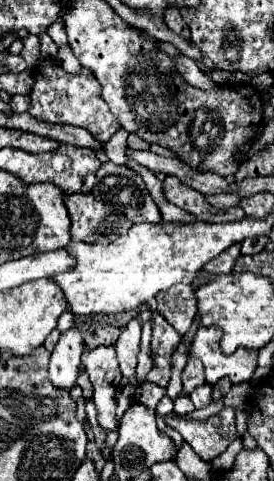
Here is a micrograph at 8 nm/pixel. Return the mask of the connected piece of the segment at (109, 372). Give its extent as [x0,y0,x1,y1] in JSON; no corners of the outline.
[81,348,121,432]

